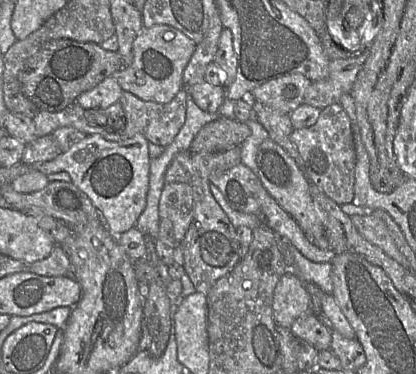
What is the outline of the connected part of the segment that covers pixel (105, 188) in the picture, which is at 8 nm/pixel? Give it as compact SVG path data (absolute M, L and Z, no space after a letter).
M91 134L73 144L53 160L41 163L39 171L46 176L62 171L67 172L71 182L91 200L110 233L119 236L136 226L137 219L146 206L151 160L148 146L149 142L141 134L124 141L108 141L101 135Z

